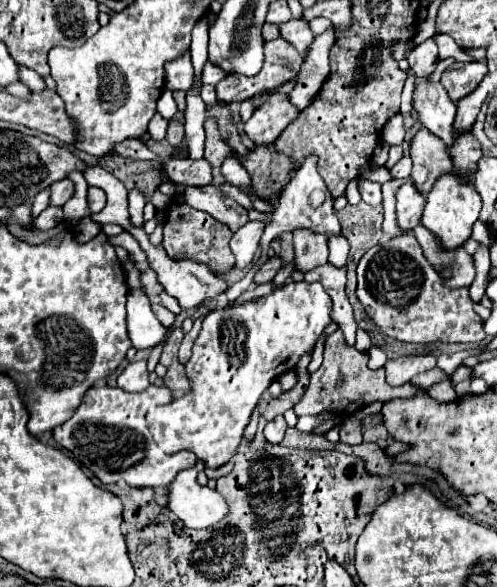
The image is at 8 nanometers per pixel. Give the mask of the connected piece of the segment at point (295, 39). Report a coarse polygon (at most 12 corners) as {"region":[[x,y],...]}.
{"region":[[292,18],[280,34],[306,58],[314,34],[306,22]]}

